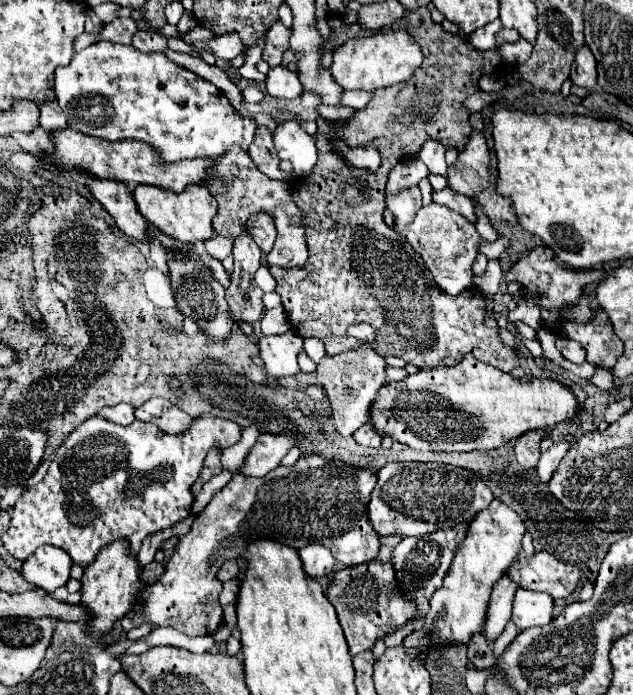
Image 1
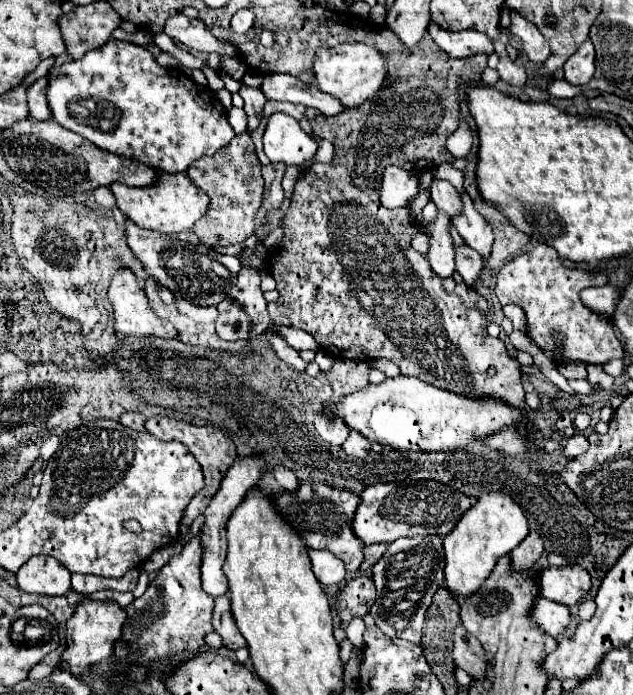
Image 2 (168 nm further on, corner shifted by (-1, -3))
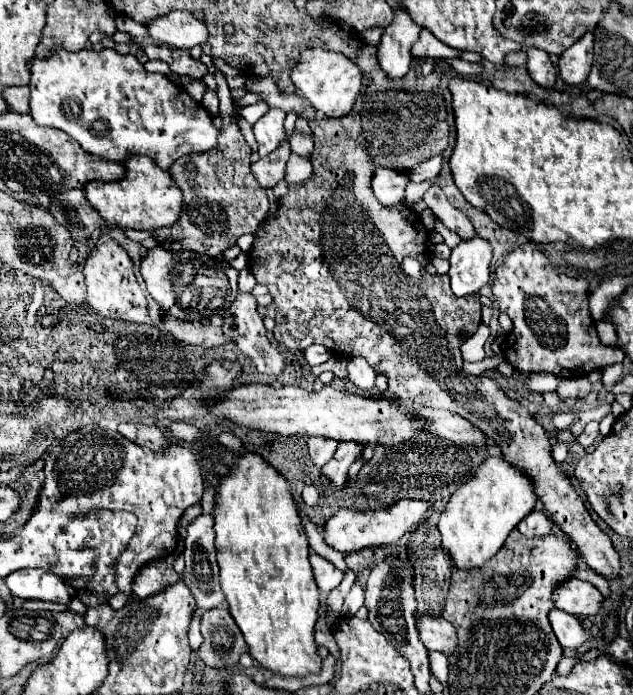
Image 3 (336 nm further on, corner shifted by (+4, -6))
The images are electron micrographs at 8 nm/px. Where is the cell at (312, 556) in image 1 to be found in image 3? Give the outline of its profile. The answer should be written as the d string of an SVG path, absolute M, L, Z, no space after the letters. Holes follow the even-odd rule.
M311 552L309 554L309 562L311 562L311 568L313 568L313 574L315 574L315 582L317 582L317 588L321 592L331 592L335 586L341 584L343 580L343 572L337 570L331 562L327 562L325 558L321 558L319 554Z

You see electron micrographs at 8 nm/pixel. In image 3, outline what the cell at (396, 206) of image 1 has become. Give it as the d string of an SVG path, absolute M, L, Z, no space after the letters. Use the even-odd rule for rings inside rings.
M381 166L373 170L371 190L373 190L375 198L377 198L383 206L393 206L393 204L403 202L405 184L407 184L407 176L403 176L403 174L397 172L397 170L381 168Z

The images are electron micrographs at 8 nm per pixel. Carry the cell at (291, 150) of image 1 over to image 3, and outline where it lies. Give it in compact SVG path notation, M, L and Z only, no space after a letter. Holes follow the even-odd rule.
M271 108L265 116L261 116L253 124L253 134L259 144L259 156L267 156L271 150L275 150L275 146L279 146L279 142L285 140L283 122L285 122L285 112Z

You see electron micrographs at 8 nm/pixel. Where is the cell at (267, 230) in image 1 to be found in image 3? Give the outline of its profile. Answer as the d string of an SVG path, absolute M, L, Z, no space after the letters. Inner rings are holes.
M281 142L271 154L267 154L265 158L259 158L251 166L251 172L255 174L255 178L263 188L273 188L283 178L289 154L291 154L289 142Z

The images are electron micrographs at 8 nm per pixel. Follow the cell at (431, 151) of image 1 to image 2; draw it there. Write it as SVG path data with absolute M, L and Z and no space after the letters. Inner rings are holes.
M438 179L436 183L432 183L430 193L432 193L432 201L436 203L436 207L446 211L450 217L456 217L460 213L462 201L460 201L460 195L456 195L456 189L450 181Z

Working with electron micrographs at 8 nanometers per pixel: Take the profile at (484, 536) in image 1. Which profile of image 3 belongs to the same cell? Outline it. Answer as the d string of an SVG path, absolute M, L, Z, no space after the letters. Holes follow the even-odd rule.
M489 456L479 470L455 490L441 512L439 532L443 536L443 548L453 558L453 564L461 570L483 566L505 542L509 532L535 508L539 496L533 480L523 474L505 458Z

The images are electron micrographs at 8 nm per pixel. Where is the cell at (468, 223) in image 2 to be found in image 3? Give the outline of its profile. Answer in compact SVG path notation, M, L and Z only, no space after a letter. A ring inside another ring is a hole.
M473 238L471 242L461 242L451 252L451 290L457 296L467 296L479 292L489 284L489 264L491 246L483 238Z

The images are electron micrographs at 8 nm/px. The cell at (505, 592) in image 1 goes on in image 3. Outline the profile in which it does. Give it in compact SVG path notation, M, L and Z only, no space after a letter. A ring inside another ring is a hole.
M533 510L531 514L527 514L527 518L523 518L519 522L519 532L529 536L529 538L541 538L553 532L553 520L549 518L549 514L545 510Z

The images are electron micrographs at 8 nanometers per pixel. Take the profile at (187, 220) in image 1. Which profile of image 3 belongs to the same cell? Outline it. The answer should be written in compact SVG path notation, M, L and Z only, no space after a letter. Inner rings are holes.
M131 156L123 162L125 176L117 182L87 182L83 186L85 198L91 204L97 214L107 220L109 224L117 224L123 228L133 230L155 230L163 226L171 226L179 220L179 210L183 204L183 198L179 194L179 188L175 182L171 182L171 176L167 170L159 170L155 162L147 156Z

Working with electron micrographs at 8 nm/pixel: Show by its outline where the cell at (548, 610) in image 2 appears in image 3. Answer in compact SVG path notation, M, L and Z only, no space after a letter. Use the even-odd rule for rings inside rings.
M557 608L551 610L549 622L551 622L553 632L555 632L555 636L557 636L557 640L561 642L563 648L575 650L575 648L583 646L589 640L603 638L603 632L597 626L591 626L589 630L585 630L575 616L571 616L567 612L561 612Z

